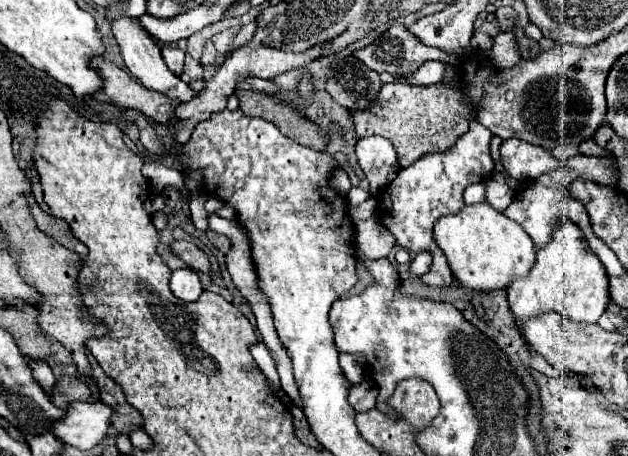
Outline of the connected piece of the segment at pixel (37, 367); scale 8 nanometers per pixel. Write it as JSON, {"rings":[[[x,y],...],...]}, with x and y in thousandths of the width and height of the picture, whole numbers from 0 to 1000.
{"rings":[[[41,783],[41,792],[45,792],[45,805],[51,809],[54,831],[57,831],[57,836],[64,840],[64,849],[80,866],[89,836],[88,822],[83,809],[80,809],[80,800],[76,800],[73,792],[57,792],[57,787],[48,787],[48,783]]]}

